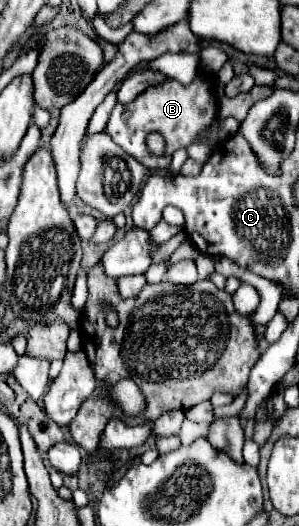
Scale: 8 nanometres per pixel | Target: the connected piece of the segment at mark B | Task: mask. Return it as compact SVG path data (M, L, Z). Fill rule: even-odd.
M200 75L190 85L180 85L178 81L166 79L162 85L148 87L142 95L138 95L132 103L118 103L112 109L112 115L108 119L108 125L104 129L106 135L112 137L116 145L120 145L128 155L132 155L142 165L154 169L154 167L170 167L172 153L180 147L188 147L196 141L198 133L212 125L216 119L216 95L214 95L214 81ZM124 113L130 113L128 119L124 119ZM150 131L158 131L166 139L166 151L162 157L154 157L146 149L146 135Z

